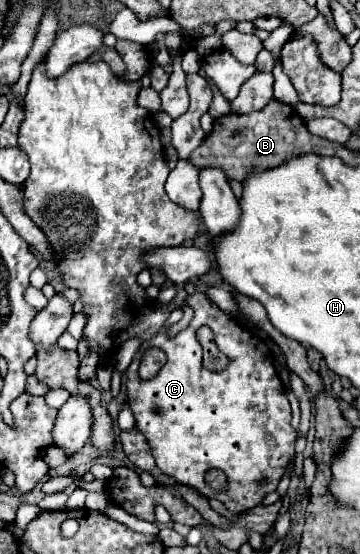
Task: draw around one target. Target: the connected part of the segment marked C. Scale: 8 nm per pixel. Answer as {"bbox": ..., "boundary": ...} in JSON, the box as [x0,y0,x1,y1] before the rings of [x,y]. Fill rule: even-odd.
{"bbox":[127,290,297,514],"boundary":[[[199,290],[191,296],[187,296],[185,302],[195,312],[189,326],[185,330],[181,330],[177,336],[169,336],[171,318],[181,318],[181,310],[175,308],[169,314],[167,322],[163,324],[163,328],[157,332],[157,336],[153,340],[143,342],[139,352],[135,354],[131,366],[127,368],[127,402],[135,416],[135,424],[145,434],[145,438],[151,446],[151,452],[155,456],[157,468],[163,474],[175,478],[179,484],[195,488],[199,494],[203,494],[207,498],[221,500],[227,506],[227,510],[241,514],[241,512],[255,508],[257,504],[261,504],[263,496],[277,488],[291,458],[295,456],[297,430],[291,426],[291,406],[283,392],[279,374],[275,370],[273,356],[271,356],[267,344],[259,336],[251,334],[249,330],[243,330],[243,326],[237,320],[233,320],[225,312],[221,312]],[[201,326],[209,326],[213,330],[213,334],[215,334],[213,340],[215,340],[217,348],[231,360],[231,364],[223,372],[211,372],[211,370],[203,368],[203,358],[201,358],[203,348],[197,340],[197,328],[201,328]],[[149,348],[163,350],[167,356],[167,362],[157,372],[155,378],[143,380],[143,378],[139,378],[139,362],[141,362],[143,352]],[[211,468],[219,468],[227,474],[227,480],[229,480],[227,490],[215,492],[215,490],[207,488],[203,476]]]}

